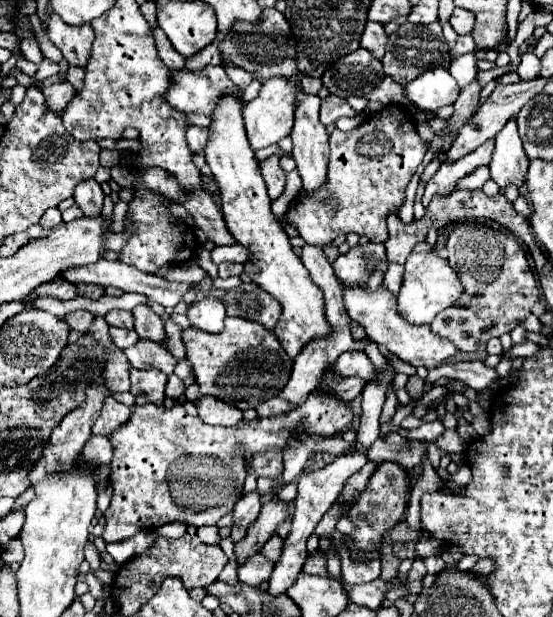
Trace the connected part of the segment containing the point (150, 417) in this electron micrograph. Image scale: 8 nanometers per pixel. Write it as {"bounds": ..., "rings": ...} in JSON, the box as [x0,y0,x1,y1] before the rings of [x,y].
{"bounds":[104,396,352,542],"rings":[[[310,396],[306,404],[298,406],[288,414],[280,414],[274,418],[254,418],[242,420],[238,426],[222,428],[222,426],[208,426],[198,416],[190,416],[184,406],[176,400],[172,408],[166,406],[134,406],[130,414],[130,422],[122,426],[122,430],[114,430],[110,434],[110,442],[114,448],[114,456],[110,462],[110,484],[114,488],[112,500],[106,516],[104,526],[104,540],[106,542],[120,542],[134,536],[140,530],[154,530],[168,522],[184,522],[194,524],[196,528],[206,524],[216,524],[222,516],[232,512],[234,502],[242,498],[244,488],[244,456],[246,454],[260,454],[270,448],[284,448],[292,436],[302,434],[318,434],[318,436],[334,436],[340,434],[346,426],[352,424],[352,410],[336,402],[332,398],[318,400]]]}

